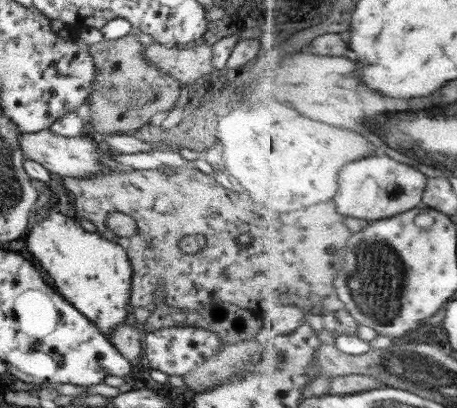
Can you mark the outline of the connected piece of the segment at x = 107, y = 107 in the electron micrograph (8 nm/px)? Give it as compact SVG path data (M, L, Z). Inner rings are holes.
M130 33L115 40L104 39L91 44L87 50L95 65L92 91L87 97L86 105L91 111L88 125L89 134L100 139L107 134L114 133L135 135L142 126L150 123L156 114L170 111L177 104L182 83L146 59L145 46L139 42L137 33Z

